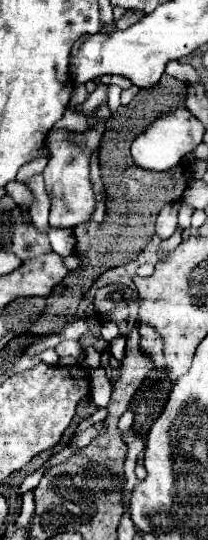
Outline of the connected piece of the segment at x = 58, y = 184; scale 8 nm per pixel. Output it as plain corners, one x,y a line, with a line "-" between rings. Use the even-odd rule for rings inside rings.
98,123
86,133
72,133
68,129
52,129
48,135
50,141
50,161
44,169
44,181
46,181
46,191
52,201
50,209
50,227
54,229
74,229
82,223
88,223
92,219
92,213
96,209
96,195
90,185
88,177
88,157
90,151
100,145
100,135
104,131
104,123
-
68,135
74,135
70,141

